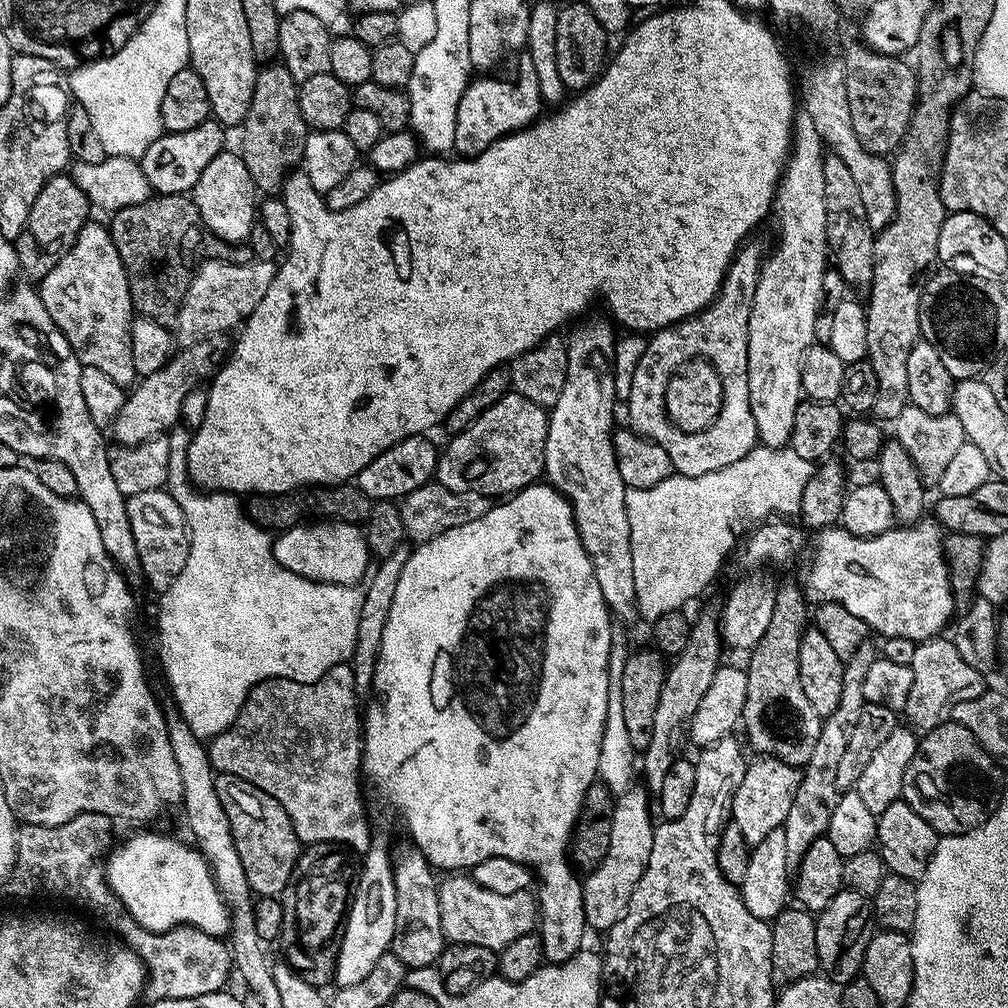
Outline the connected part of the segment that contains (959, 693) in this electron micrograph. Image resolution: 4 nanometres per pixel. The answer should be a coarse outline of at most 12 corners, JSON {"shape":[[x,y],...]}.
{"shape":[[948,638],[919,641],[903,715],[920,734],[986,690]]}

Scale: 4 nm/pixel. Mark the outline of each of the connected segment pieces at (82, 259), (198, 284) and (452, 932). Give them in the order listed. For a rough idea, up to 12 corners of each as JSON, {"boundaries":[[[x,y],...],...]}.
{"boundaries":[[[105,225],[39,281],[83,367],[125,386],[134,309]],[[258,259],[193,271],[174,325],[189,348],[243,325],[276,276]],[[439,881],[448,944],[493,950],[538,924],[531,891],[494,894]]]}

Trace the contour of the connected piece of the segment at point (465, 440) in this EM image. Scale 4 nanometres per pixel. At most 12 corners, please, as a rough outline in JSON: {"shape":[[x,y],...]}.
{"shape":[[508,391],[439,453],[435,479],[489,498],[537,483],[549,413]]}

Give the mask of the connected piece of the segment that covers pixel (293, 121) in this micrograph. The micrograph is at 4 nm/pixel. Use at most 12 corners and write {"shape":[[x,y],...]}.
{"shape":[[283,63],[257,71],[238,152],[279,193],[310,131]]}

